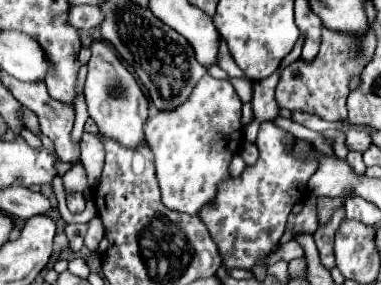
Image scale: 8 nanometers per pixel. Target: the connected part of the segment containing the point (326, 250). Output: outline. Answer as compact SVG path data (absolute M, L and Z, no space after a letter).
M343 207L333 215L333 221L329 221L329 225L325 229L317 229L317 233L313 235L315 237L315 243L317 243L317 249L319 249L319 255L321 255L321 263L327 269L331 269L335 265L335 257L333 257L333 237L335 237L335 231L337 231L337 225L339 225L341 219L345 219Z

